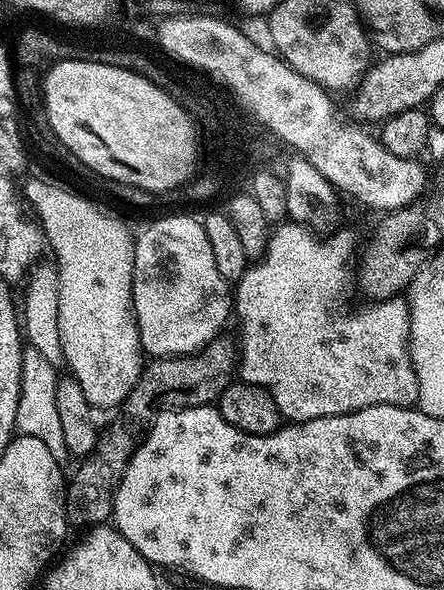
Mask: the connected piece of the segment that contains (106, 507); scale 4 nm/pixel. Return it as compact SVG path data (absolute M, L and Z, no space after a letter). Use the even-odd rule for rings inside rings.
M216 336L202 350L193 353L193 360L181 360L178 356L155 356L144 365L137 384L125 401L119 403L119 415L107 427L98 431L94 450L82 459L83 467L72 478L70 475L66 483L67 517L72 523L80 522L84 528L92 528L106 523L112 517L115 490L144 440L145 424L155 421L151 398L157 398L157 404L169 404L171 410L188 410L218 403L225 388L231 385L237 374L236 347L234 350L230 340L223 337ZM223 374L228 374L230 378L217 378ZM171 388L191 388L195 394L167 394Z

